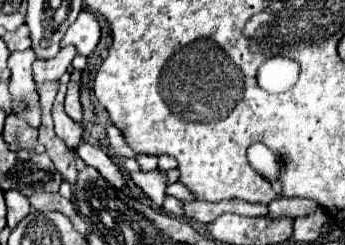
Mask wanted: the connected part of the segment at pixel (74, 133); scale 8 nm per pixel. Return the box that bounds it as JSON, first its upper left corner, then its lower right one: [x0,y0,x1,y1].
[52,83,82,149]

